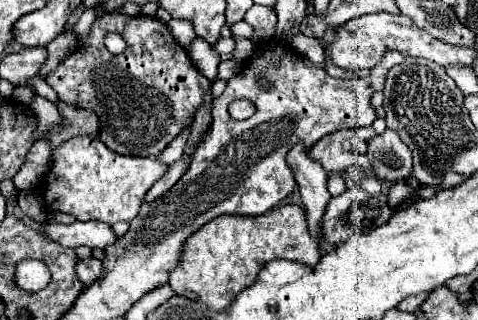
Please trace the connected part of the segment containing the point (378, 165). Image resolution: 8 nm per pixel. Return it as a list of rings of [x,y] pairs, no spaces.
[[[386,129],[382,135],[374,135],[368,141],[366,155],[380,181],[396,183],[398,179],[412,175],[412,153],[392,129]]]

